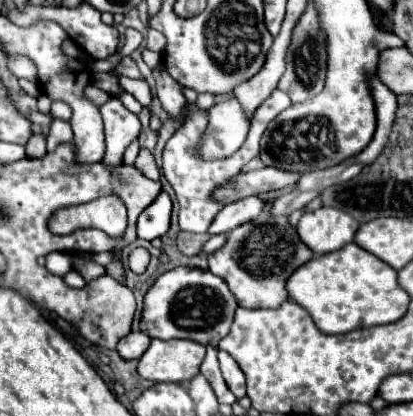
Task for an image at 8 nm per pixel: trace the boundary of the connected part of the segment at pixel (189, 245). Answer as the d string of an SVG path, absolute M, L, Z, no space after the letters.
M180 231L178 235L178 249L184 253L184 255L198 255L202 251L202 245L204 241L208 239L210 235L208 233L186 233L186 231Z

